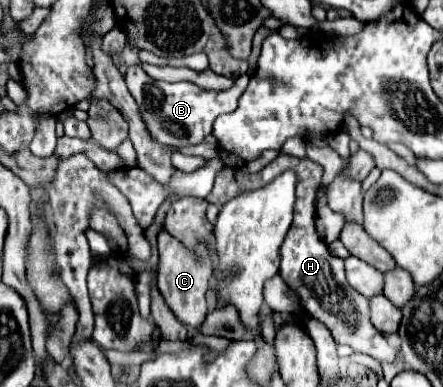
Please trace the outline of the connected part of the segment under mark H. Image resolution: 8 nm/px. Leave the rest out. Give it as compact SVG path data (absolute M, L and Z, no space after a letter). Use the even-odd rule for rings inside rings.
M279 154L271 162L271 166L265 166L257 174L245 174L241 170L233 170L233 168L225 166L217 174L215 186L213 186L211 194L207 196L207 200L211 204L225 204L231 198L231 182L269 182L271 180L271 168L283 168L283 170L295 168L295 172L297 172L295 216L293 216L293 224L291 224L291 228L289 228L289 232L283 240L283 246L281 246L279 274L283 276L287 286L299 296L301 306L305 308L305 312L331 330L333 340L337 344L347 344L355 352L373 356L379 362L393 362L395 356L397 356L397 350L371 324L371 320L369 320L369 300L349 286L349 282L345 280L343 260L333 256L327 250L327 244L319 238L319 234L315 230L315 194L317 194L321 176L323 176L323 166L311 162L309 158L299 160L299 158L293 158L293 156L287 156L287 154Z

